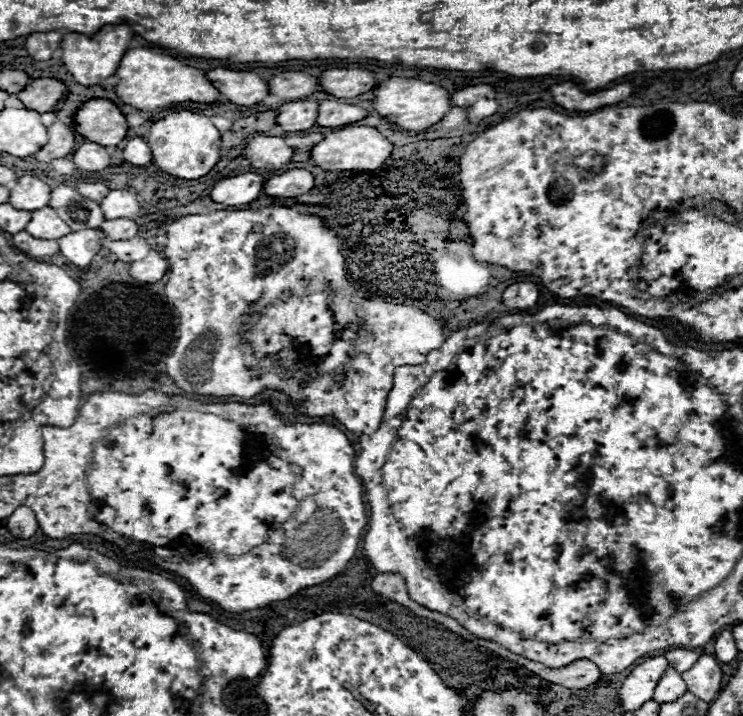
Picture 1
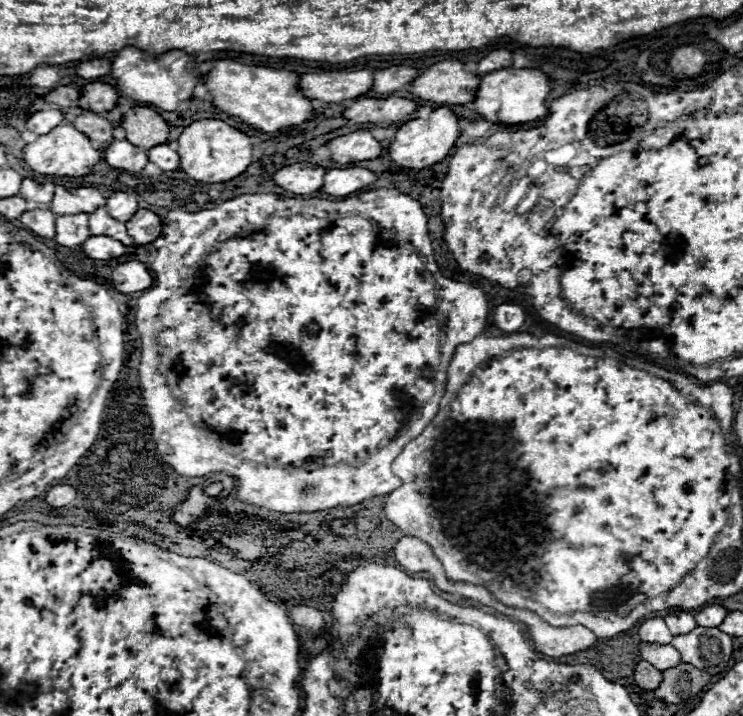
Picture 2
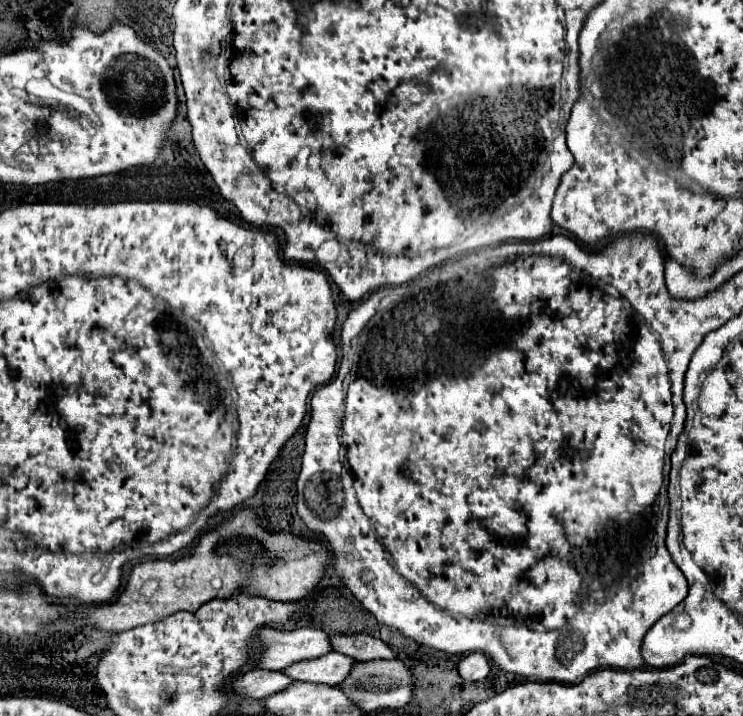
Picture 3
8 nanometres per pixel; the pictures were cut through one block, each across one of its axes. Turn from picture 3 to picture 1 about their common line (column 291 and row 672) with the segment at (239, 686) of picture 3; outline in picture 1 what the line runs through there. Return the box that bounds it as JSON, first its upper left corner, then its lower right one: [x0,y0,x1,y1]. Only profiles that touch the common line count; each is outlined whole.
[664,648,698,674]

